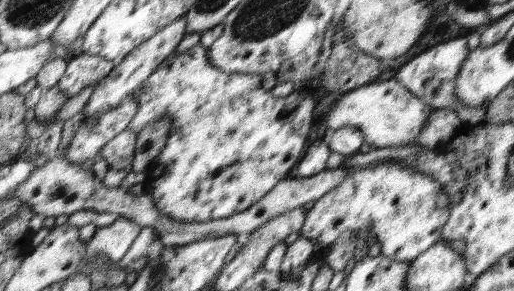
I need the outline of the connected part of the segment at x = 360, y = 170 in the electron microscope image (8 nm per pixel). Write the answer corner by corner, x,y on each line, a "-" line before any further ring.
372,161
366,167
355,167
345,175
345,180
342,180
341,184
315,201
314,206
308,210
304,227
300,229
299,235
311,239
318,248
322,248
332,244
348,230
354,230
357,238
364,240
372,233
380,242
382,255
394,258
394,261
412,262
428,251
428,247
440,242
440,231
449,220
450,208
449,197
443,192
441,183
435,177
417,172
410,166

